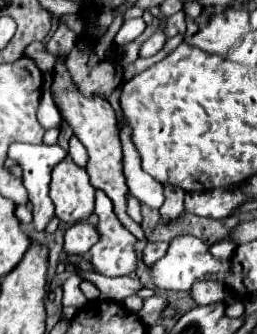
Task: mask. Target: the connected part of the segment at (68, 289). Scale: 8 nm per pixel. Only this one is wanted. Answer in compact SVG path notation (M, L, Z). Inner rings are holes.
M78 275L69 277L63 284L63 306L73 306L80 309L87 303L87 298L80 289L82 279Z

